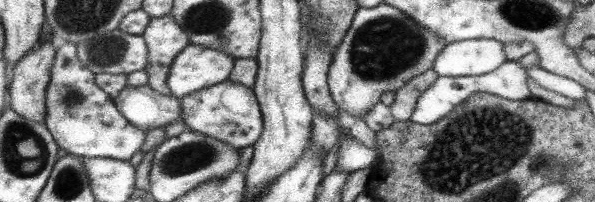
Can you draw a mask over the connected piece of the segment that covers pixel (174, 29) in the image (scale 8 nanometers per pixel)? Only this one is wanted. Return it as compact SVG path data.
M162 16L151 18L141 37L147 47L147 86L162 95L171 95L166 78L170 64L189 45L186 33L170 16Z

